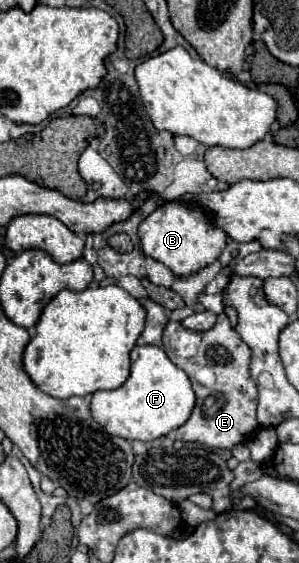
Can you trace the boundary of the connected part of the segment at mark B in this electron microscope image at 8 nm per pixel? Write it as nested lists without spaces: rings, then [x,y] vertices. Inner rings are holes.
[[[170,201],[152,211],[138,227],[140,247],[146,257],[164,263],[176,277],[188,277],[212,265],[226,247],[226,233],[216,229],[212,219],[200,207],[188,207],[180,201]]]

